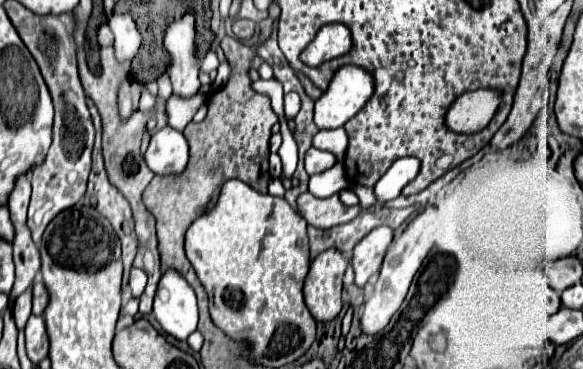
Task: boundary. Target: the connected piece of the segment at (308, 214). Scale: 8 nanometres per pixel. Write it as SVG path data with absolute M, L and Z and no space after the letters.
M303 193L297 199L297 203L299 203L299 213L305 217L305 221L313 227L319 227L319 229L329 229L329 227L347 223L361 213L359 205L347 207L339 201L337 195L327 197L327 199L319 199L311 193Z

